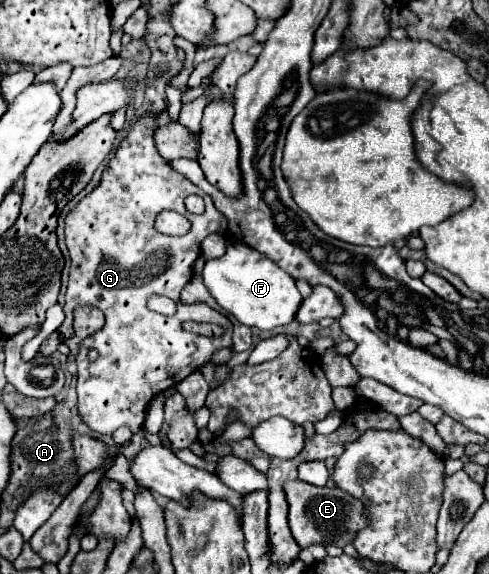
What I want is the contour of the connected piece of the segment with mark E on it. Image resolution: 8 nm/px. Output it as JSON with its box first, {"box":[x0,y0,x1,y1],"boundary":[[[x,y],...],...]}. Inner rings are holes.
{"box":[284,479,366,547],"boundary":[[[296,479],[296,481],[284,483],[284,495],[288,501],[290,529],[300,547],[308,547],[312,543],[320,543],[320,545],[336,543],[344,547],[348,541],[356,537],[360,529],[366,527],[362,503],[352,495],[340,491],[338,487],[316,487]],[[334,533],[340,533],[340,535],[334,535]]]}

